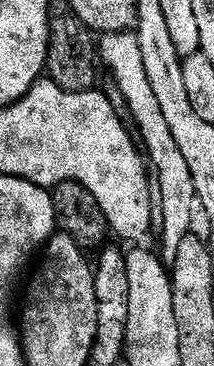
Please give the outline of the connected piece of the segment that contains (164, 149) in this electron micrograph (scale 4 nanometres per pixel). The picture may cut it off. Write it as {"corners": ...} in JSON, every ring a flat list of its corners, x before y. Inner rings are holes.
{"corners":[[112,31,104,34,98,40,97,51,102,62,111,66,115,74,117,85,135,119,139,129,142,144,146,149,150,164,156,167,158,173,155,176,157,189,161,191,159,206,162,209,163,221,159,225,161,233,162,249,159,256,162,264,168,269,175,267,177,261,177,248,181,240,191,232,190,211,195,198,198,198,196,187,193,185,193,177,189,172,189,165,177,146,173,133,166,124,165,116,162,114,161,104,158,102,152,86,150,86,148,74,145,73,144,58,141,57,138,37,131,31]]}

